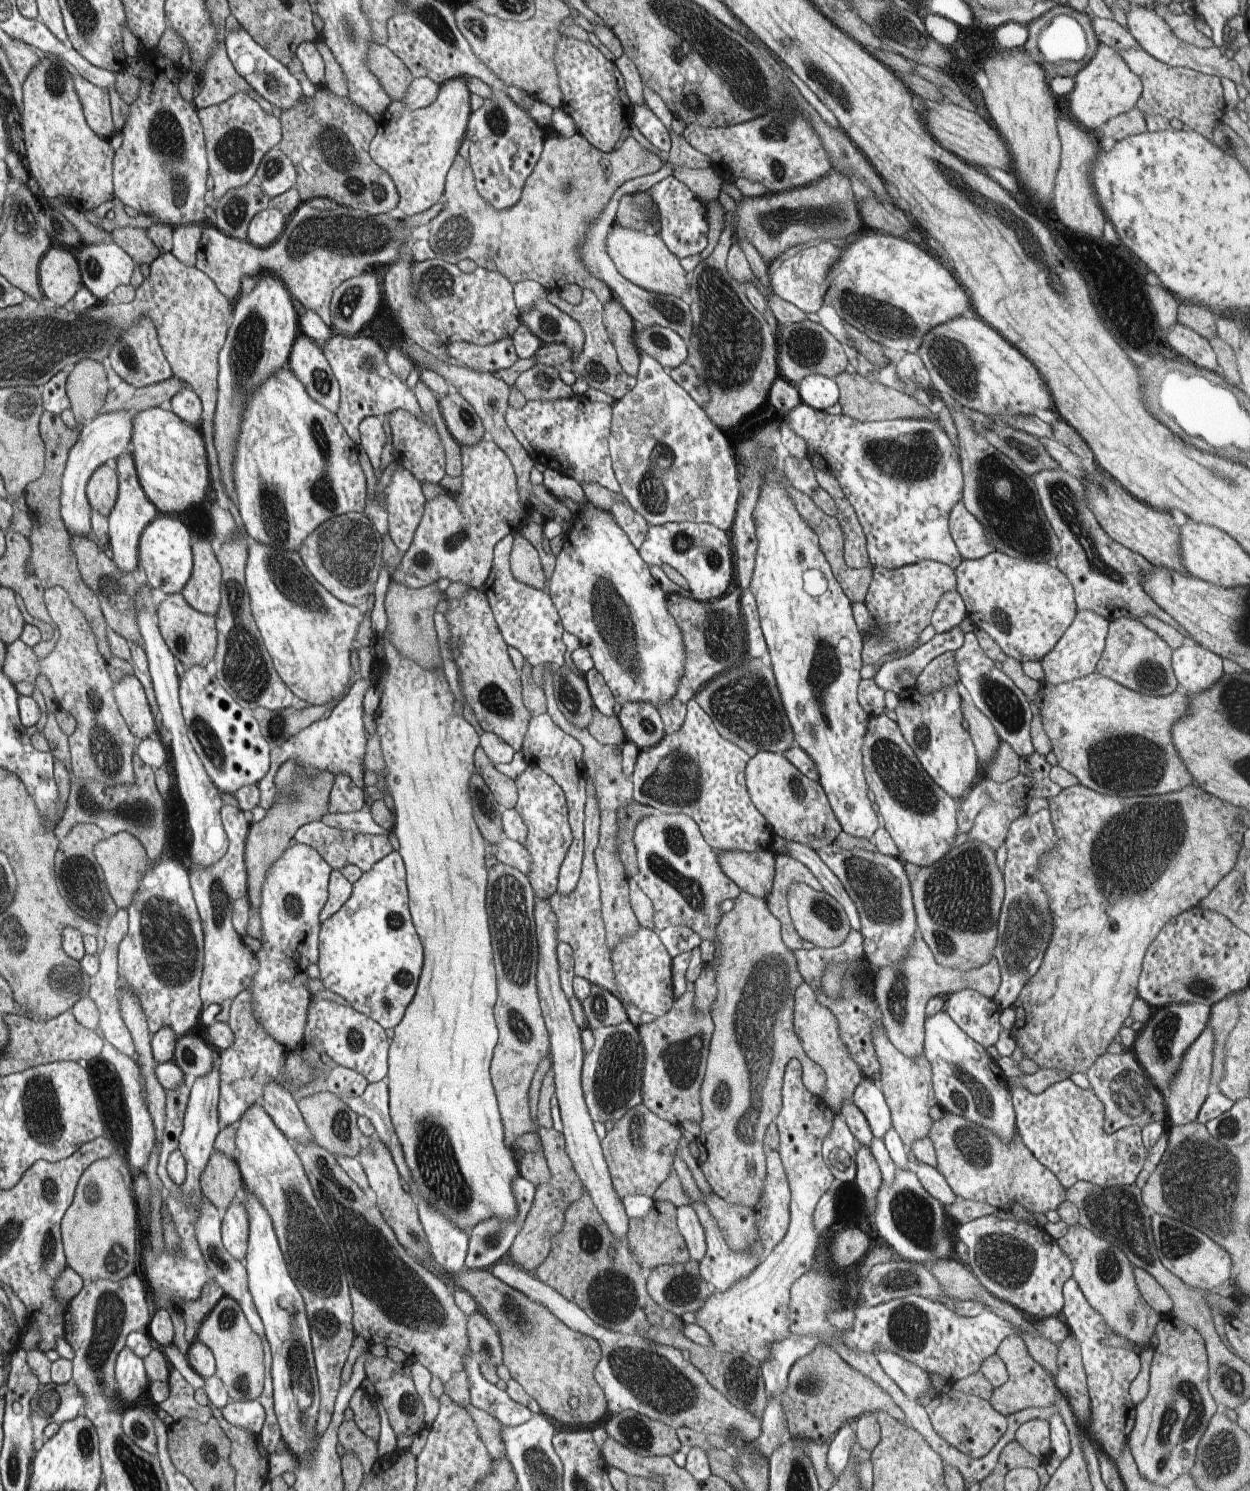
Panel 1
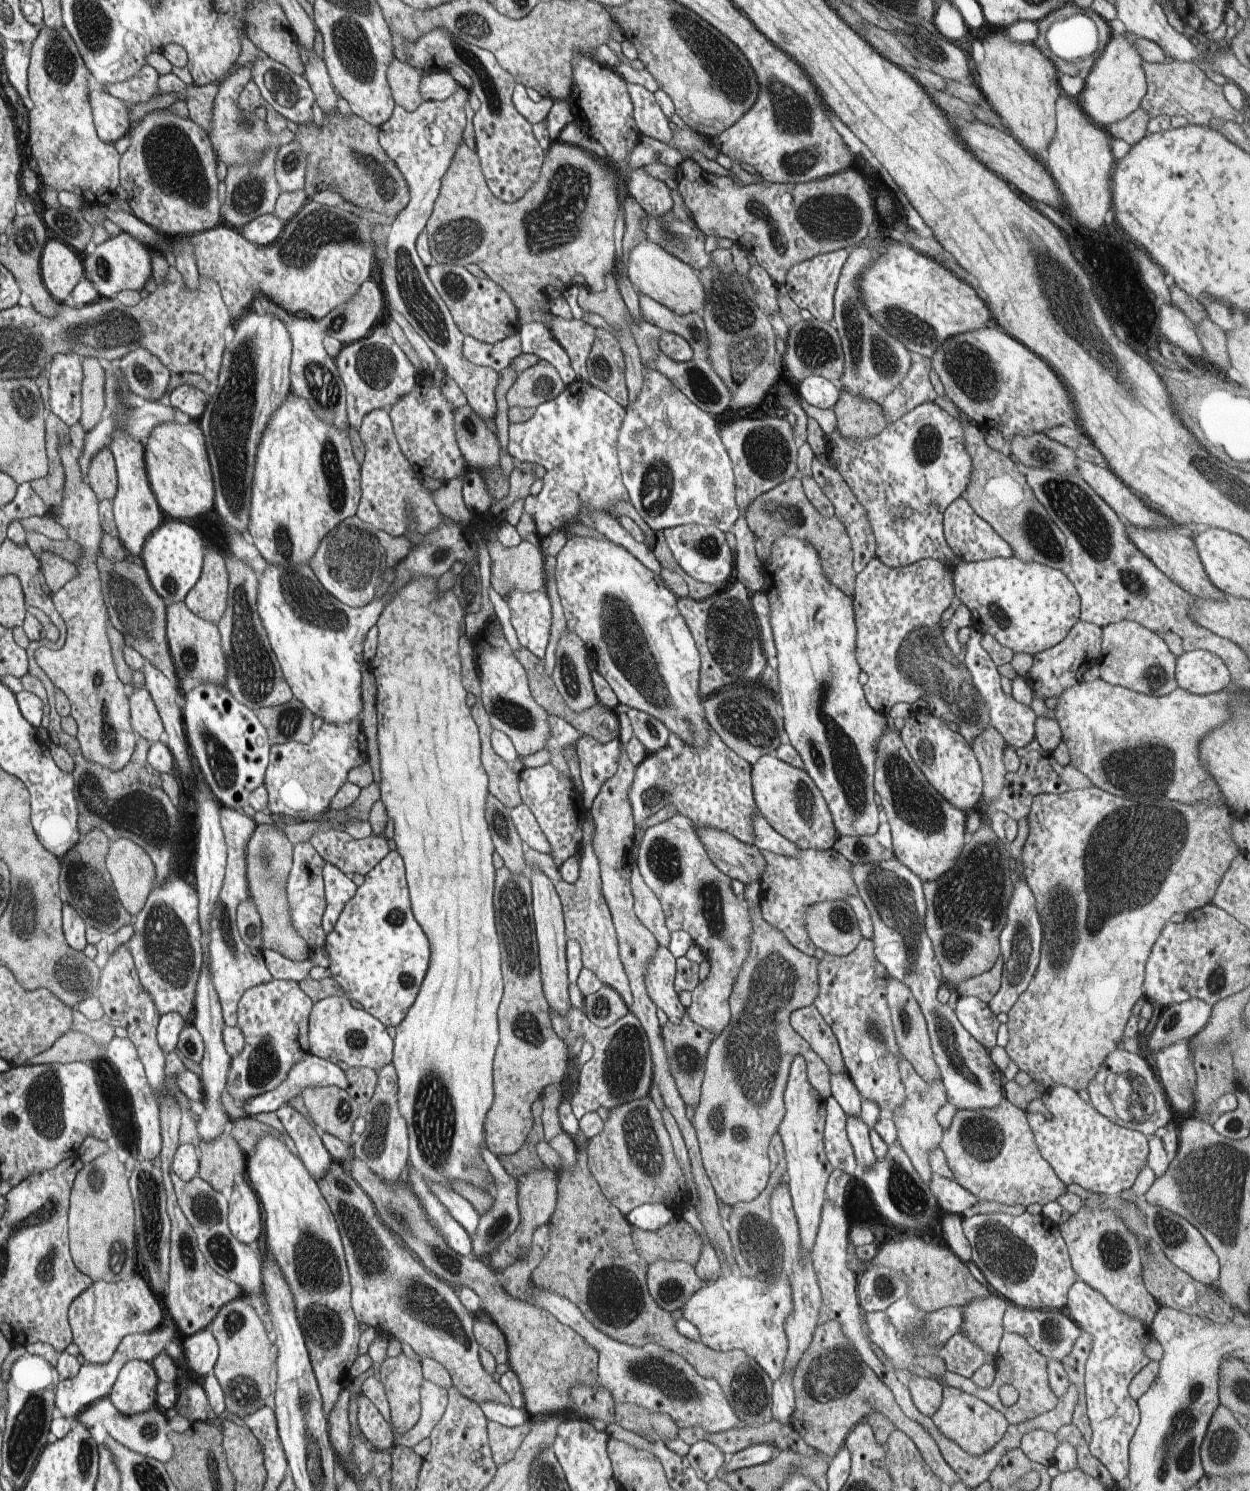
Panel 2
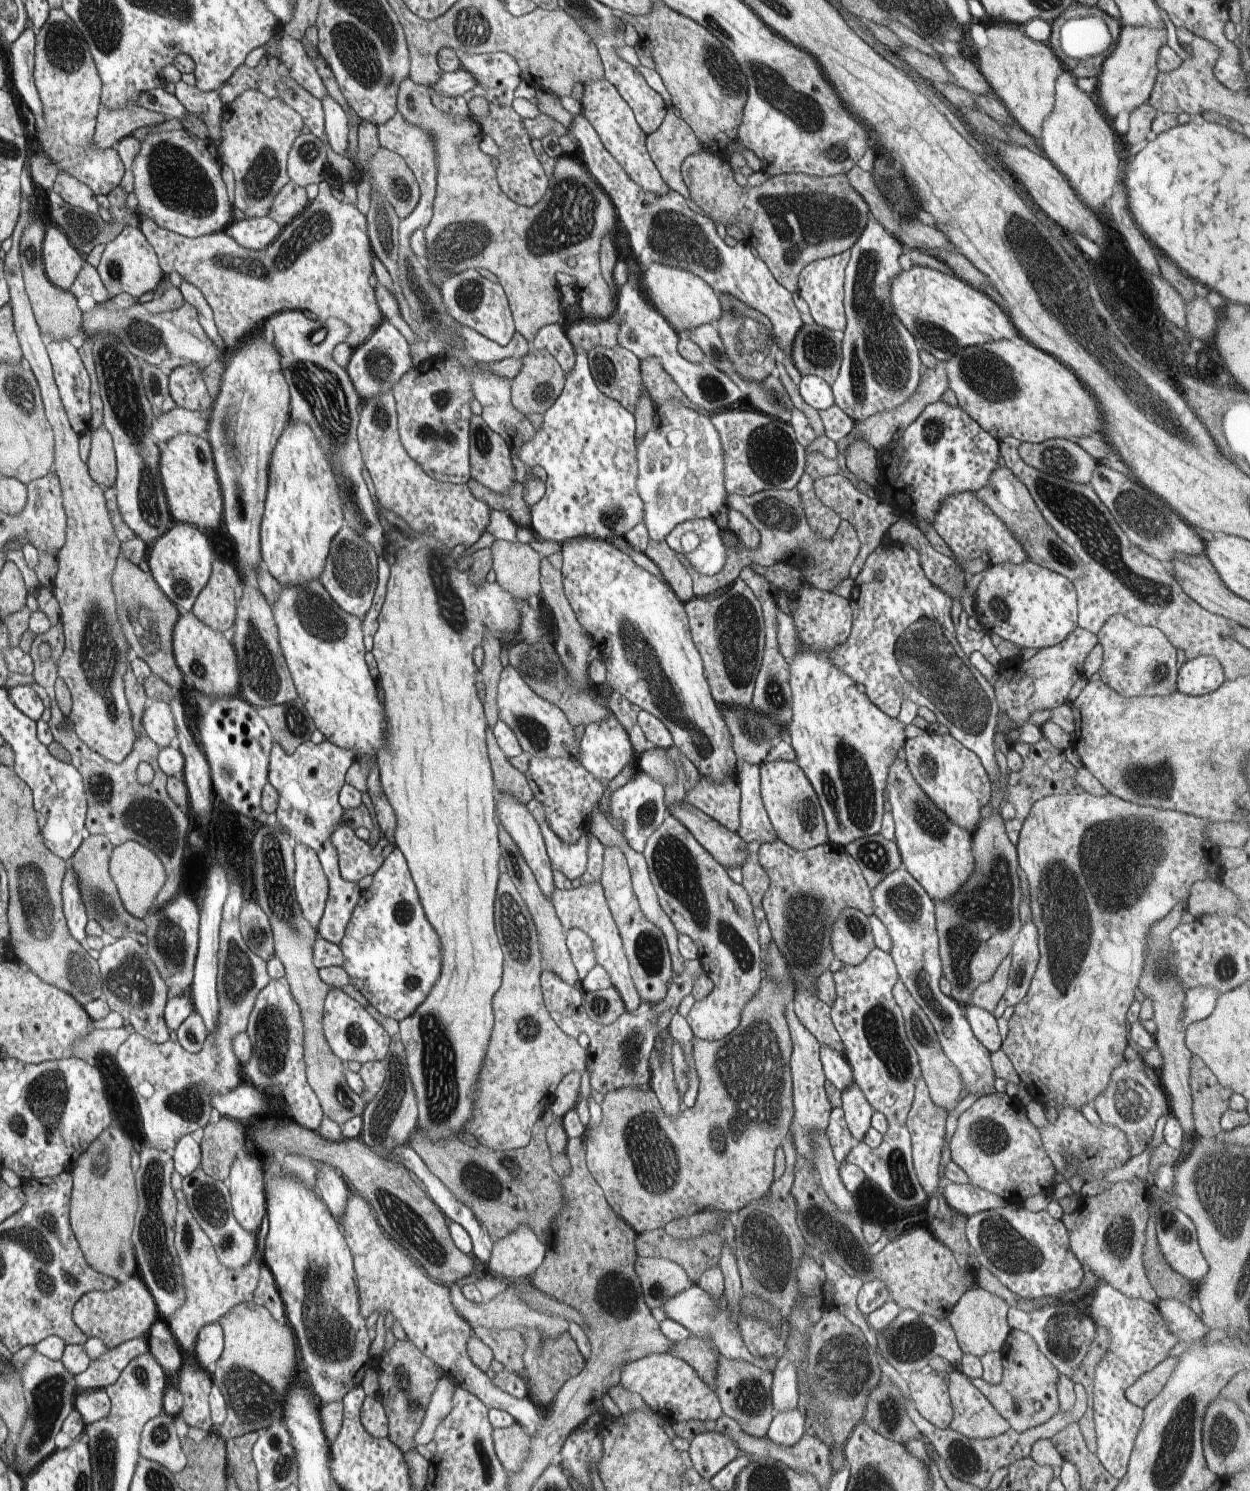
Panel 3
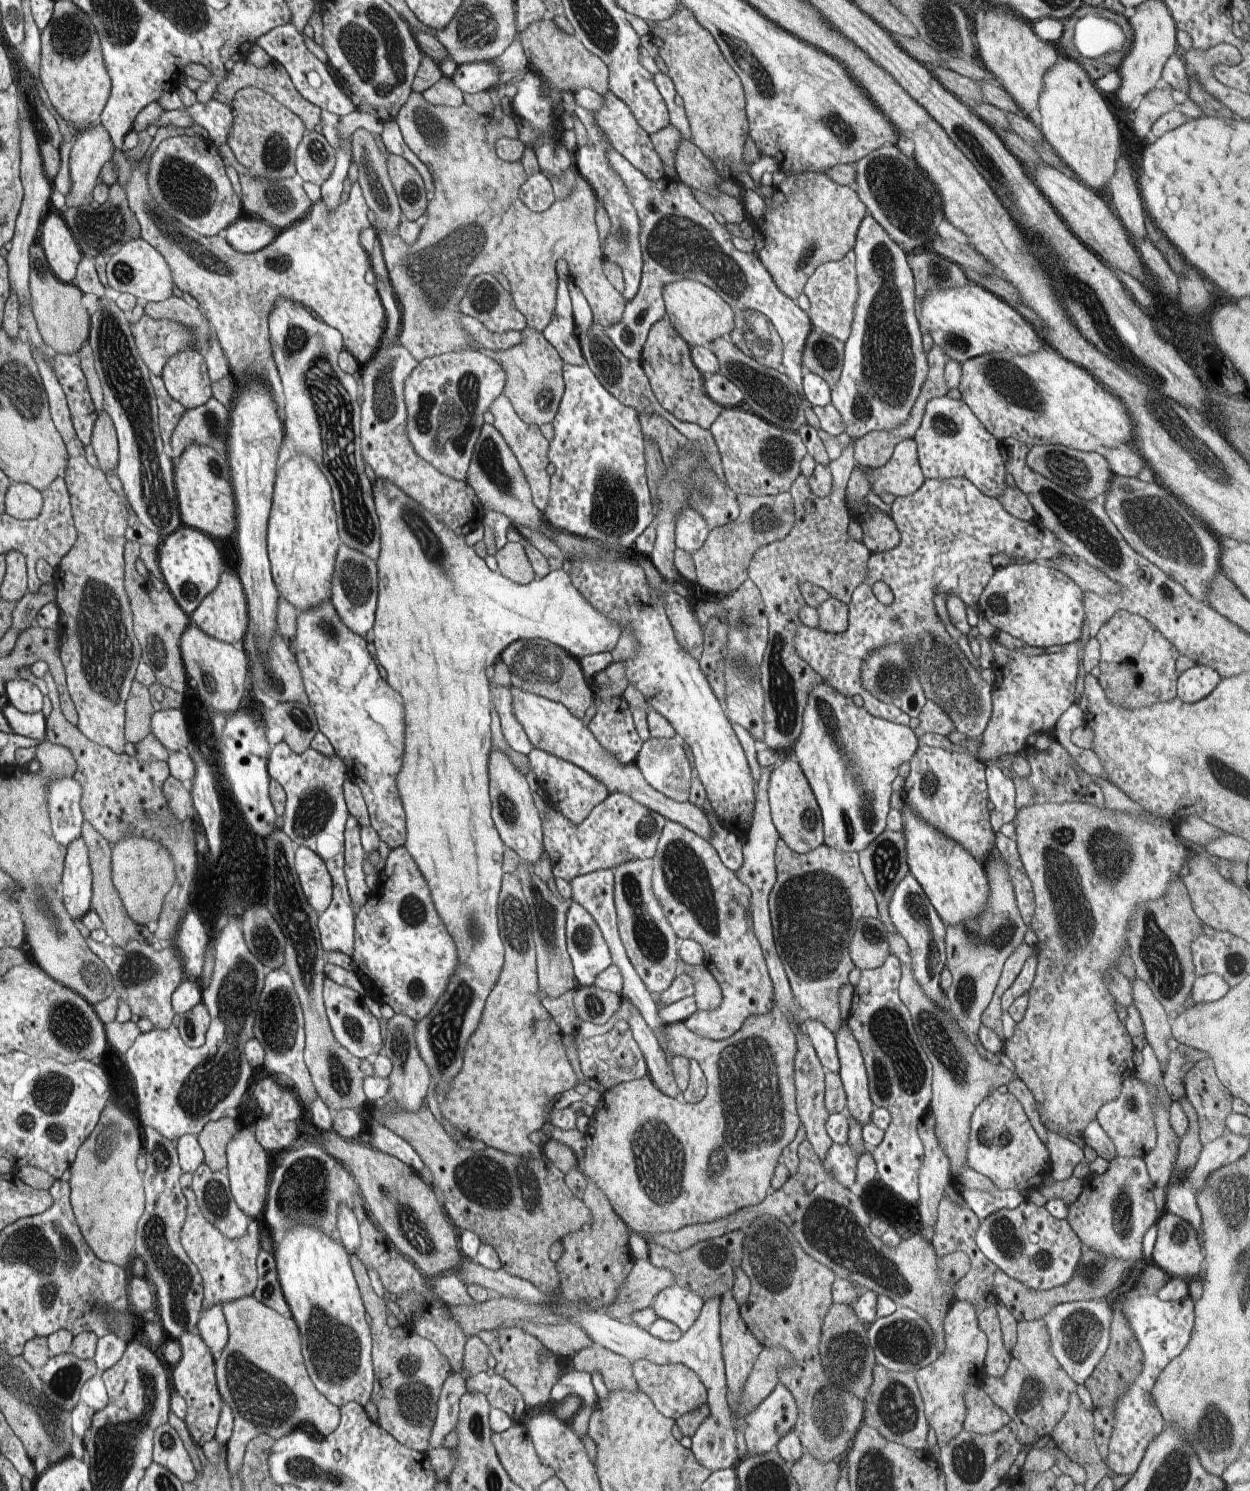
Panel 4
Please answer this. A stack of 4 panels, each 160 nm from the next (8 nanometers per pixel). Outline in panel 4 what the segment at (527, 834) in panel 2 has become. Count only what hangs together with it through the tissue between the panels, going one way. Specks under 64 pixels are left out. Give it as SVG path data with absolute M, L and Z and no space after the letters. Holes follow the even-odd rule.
M624 792L610 793L605 800L602 800L588 814L588 817L580 826L574 826L570 820L566 820L560 812L552 808L548 802L546 803L545 811L546 815L541 821L543 844L545 852L552 860L552 874L556 879L562 878L568 882L578 878L578 876L586 875L596 870L606 868L613 870L616 866L620 866L622 862L640 859L651 860L656 854L656 846L666 822L664 816L653 812L650 808L646 808L644 804L636 802L636 800L632 799L632 796L628 796Z

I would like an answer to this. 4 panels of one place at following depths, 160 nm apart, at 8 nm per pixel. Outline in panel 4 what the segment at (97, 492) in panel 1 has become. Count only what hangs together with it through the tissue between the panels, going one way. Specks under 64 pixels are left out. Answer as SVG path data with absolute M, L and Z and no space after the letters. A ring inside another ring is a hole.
M102 412L97 416L91 435L91 444L102 472L112 472L119 462L118 436L110 416Z

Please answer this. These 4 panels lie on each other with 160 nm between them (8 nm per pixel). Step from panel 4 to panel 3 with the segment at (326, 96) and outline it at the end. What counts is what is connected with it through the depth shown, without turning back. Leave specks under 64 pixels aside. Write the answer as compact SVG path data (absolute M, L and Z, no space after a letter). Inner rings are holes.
M281 28L276 31L275 36L283 50L278 58L287 69L287 73L302 86L303 90L308 90L311 96L322 101L327 90L314 62L304 51L304 46L301 42L294 40L291 35L284 33Z

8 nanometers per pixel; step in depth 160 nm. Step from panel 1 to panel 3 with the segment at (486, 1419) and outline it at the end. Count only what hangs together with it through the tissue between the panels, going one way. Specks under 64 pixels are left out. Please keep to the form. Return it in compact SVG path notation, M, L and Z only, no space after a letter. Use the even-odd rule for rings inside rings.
M519 1423L507 1428L493 1428L493 1444L499 1462L510 1474L522 1468L530 1448L530 1435Z

